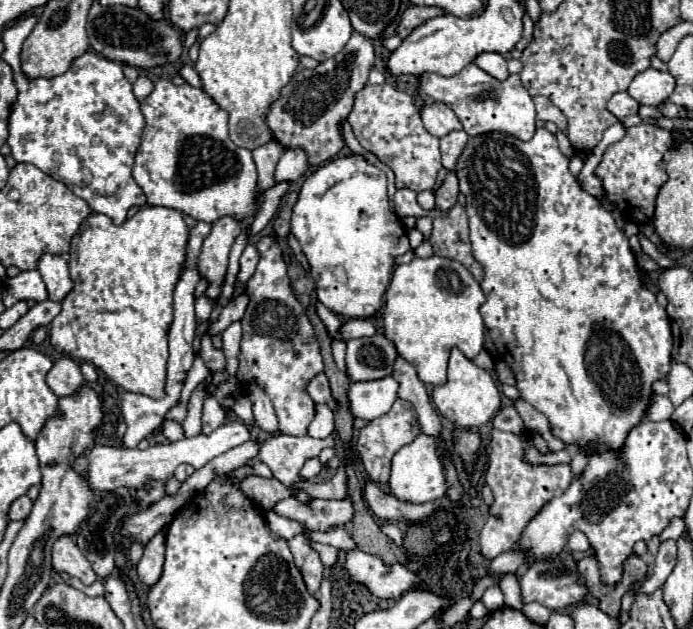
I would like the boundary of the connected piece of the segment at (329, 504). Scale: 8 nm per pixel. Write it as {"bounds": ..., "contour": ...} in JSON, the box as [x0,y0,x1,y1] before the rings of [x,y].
{"bounds":[273,497,355,531],"contour":[[[289,497],[279,501],[273,507],[273,511],[277,515],[303,523],[313,531],[329,531],[331,527],[347,525],[353,521],[353,515],[355,515],[355,509],[349,499],[341,499],[341,501],[315,499],[315,503],[311,501],[309,505],[303,505],[297,499]]]}

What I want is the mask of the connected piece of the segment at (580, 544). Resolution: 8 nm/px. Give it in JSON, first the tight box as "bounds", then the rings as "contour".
{"bounds":[567,531,589,553],"contour":[[[575,531],[575,533],[569,537],[567,547],[569,547],[571,551],[585,553],[585,551],[589,551],[589,541],[587,541],[587,537],[585,537],[581,531]]]}

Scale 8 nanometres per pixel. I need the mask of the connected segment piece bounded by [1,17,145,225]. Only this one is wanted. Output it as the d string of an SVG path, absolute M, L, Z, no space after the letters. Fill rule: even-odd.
M23 17L9 25L3 33L5 51L1 57L13 67L15 85L19 91L9 117L7 143L11 147L11 155L17 163L31 163L43 173L67 185L77 197L87 201L93 213L109 215L115 221L115 225L123 225L131 207L145 205L145 193L131 175L131 169L135 167L135 155L139 151L141 133L145 129L145 119L139 111L139 101L131 91L131 83L123 77L121 65L97 55L95 51L87 51L81 57L77 57L71 63L69 71L59 77L29 79L21 69L21 43L25 43L35 21L35 17Z

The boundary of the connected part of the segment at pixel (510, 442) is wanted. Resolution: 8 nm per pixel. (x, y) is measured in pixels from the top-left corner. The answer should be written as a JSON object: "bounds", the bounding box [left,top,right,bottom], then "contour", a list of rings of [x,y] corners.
{"bounds":[479,429,573,559],"contour":[[[493,429],[491,433],[491,455],[489,467],[485,471],[485,481],[491,487],[495,501],[489,507],[489,519],[479,535],[481,553],[487,559],[495,559],[503,551],[509,551],[517,545],[517,539],[527,525],[527,521],[555,495],[561,495],[569,483],[573,481],[571,465],[557,463],[557,465],[531,465],[525,459],[527,449],[539,449],[539,453],[551,453],[547,441],[539,433],[507,433]]]}

